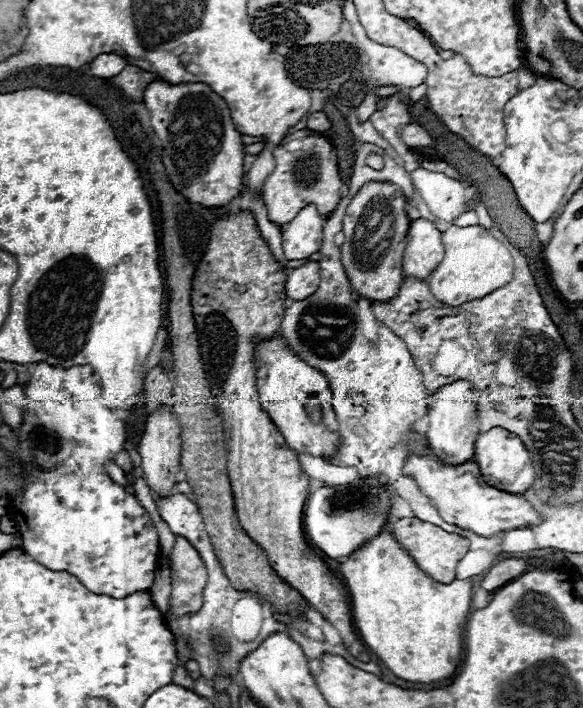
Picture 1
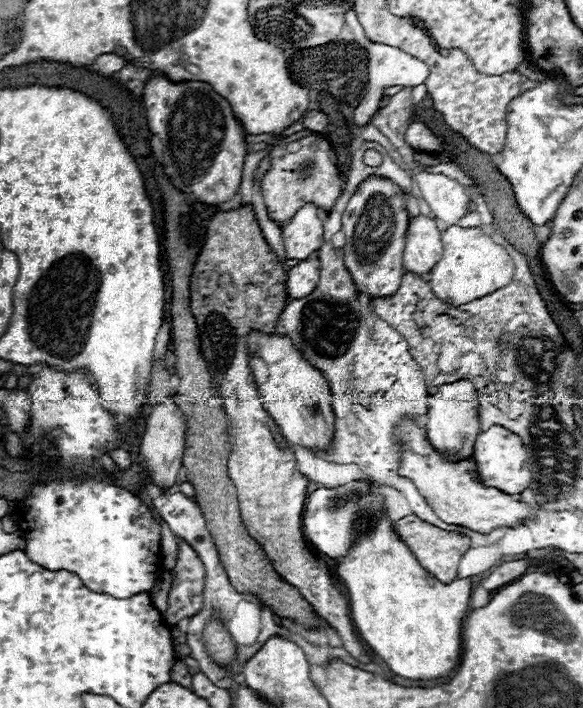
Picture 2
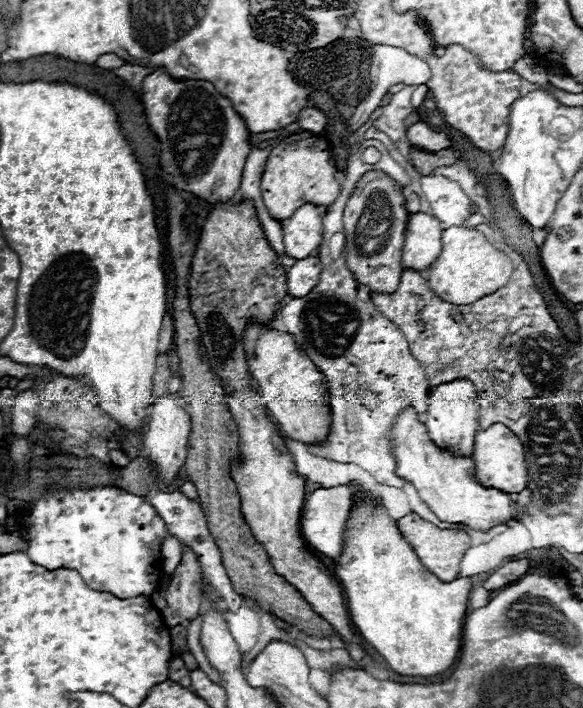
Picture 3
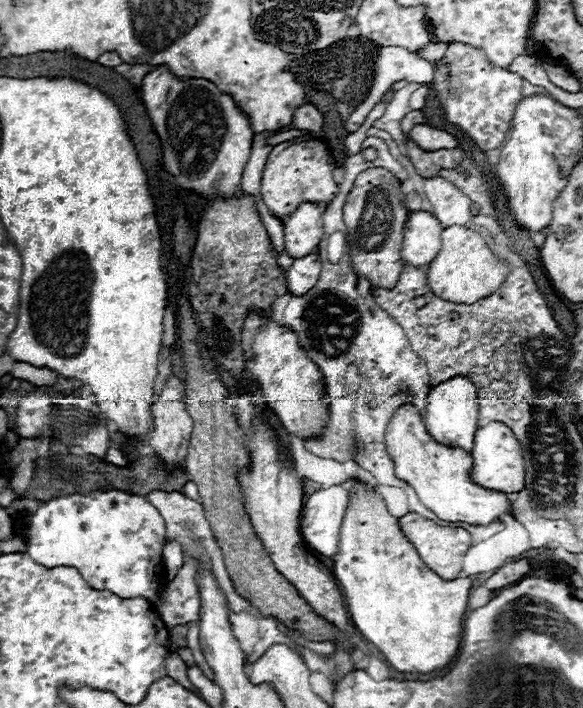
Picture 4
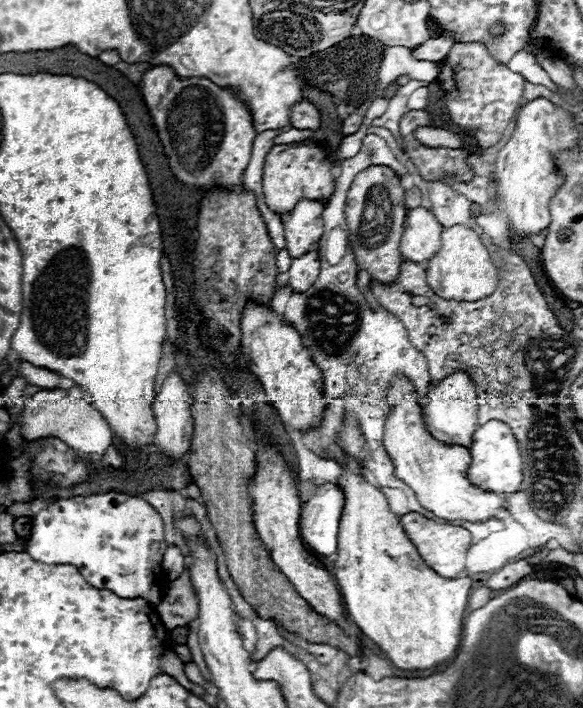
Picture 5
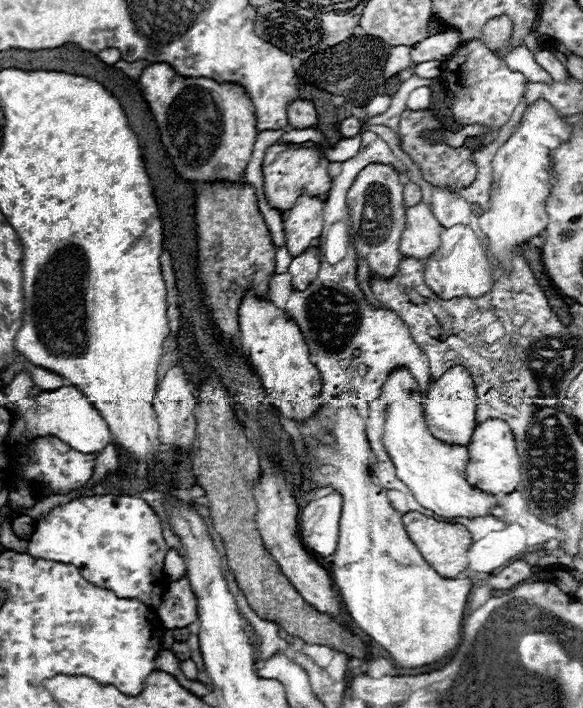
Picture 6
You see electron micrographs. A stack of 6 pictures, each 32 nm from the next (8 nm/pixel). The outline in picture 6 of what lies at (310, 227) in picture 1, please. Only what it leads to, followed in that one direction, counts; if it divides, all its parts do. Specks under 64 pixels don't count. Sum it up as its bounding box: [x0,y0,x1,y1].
[282,196,324,258]

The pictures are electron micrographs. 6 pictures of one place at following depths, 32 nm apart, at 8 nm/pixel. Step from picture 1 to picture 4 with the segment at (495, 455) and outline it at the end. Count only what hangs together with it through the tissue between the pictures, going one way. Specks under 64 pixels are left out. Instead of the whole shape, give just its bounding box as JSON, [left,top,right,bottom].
[472,422,526,492]

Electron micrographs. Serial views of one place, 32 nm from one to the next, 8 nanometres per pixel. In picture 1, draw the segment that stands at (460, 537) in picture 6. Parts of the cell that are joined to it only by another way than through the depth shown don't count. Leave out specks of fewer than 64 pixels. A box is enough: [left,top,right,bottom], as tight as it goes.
[390,518,470,584]

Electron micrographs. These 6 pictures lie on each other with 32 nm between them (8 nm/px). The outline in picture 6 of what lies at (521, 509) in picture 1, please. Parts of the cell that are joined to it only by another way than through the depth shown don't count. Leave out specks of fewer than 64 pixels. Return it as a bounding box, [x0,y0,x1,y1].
[382,372,500,518]

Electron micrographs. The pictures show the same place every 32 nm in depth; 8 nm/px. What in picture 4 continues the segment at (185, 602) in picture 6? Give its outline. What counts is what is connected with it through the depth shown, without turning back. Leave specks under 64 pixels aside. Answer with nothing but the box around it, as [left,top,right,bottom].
[158,554,200,628]

